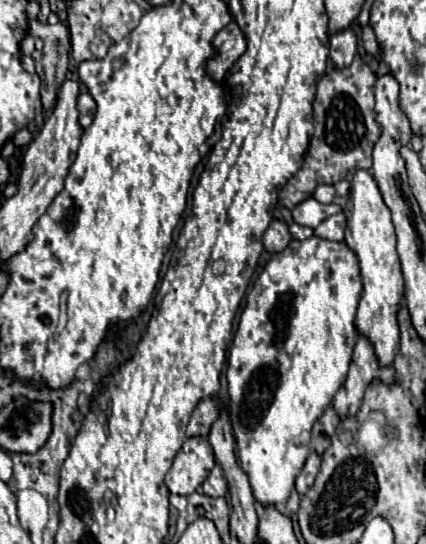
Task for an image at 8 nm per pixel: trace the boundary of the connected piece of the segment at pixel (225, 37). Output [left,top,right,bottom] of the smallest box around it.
[210,22,246,82]

